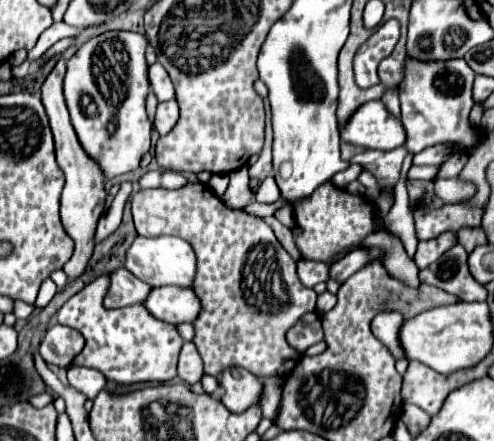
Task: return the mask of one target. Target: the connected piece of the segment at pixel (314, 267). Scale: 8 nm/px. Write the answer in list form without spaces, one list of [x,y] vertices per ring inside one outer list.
[[[299,259],[297,273],[299,273],[299,279],[305,287],[313,287],[313,285],[329,279],[329,263]]]

